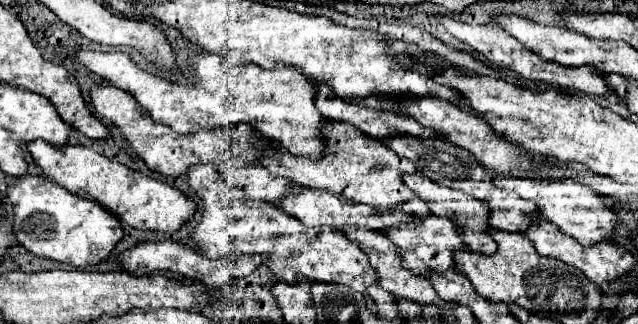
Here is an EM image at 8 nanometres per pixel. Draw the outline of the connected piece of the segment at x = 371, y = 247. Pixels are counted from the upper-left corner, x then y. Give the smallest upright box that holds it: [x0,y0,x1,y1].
[345,226,457,308]

